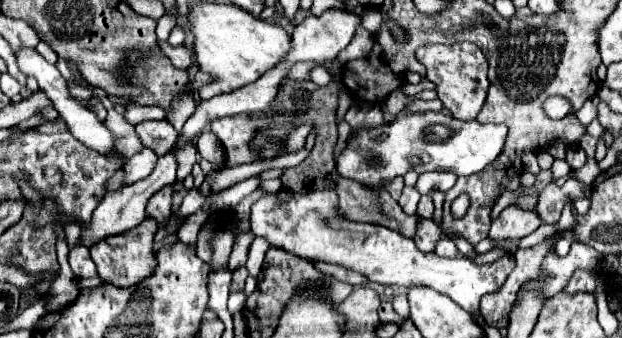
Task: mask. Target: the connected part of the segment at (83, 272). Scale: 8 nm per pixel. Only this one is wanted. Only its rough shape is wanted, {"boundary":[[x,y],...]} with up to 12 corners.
{"boundary":[[77,246],[68,262],[76,278],[96,276],[89,249]]}

